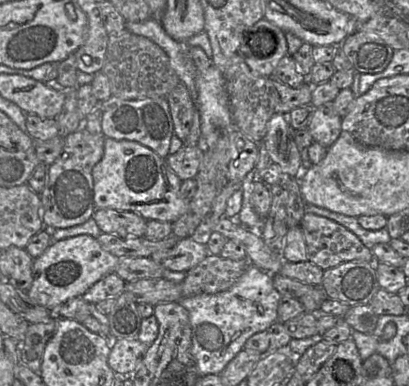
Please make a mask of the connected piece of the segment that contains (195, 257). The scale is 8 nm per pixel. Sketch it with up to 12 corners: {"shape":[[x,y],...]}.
{"shape":[[179,239],[150,257],[167,270],[187,272],[208,255],[205,243]]}

